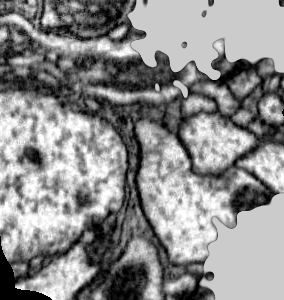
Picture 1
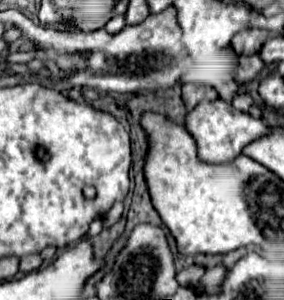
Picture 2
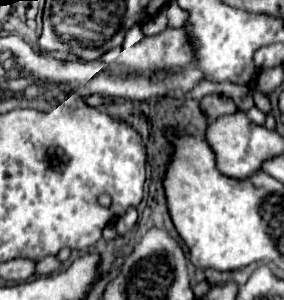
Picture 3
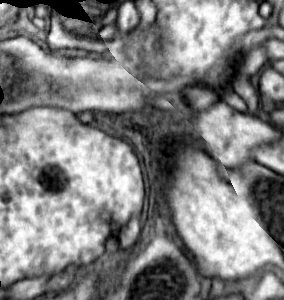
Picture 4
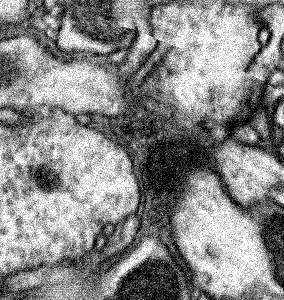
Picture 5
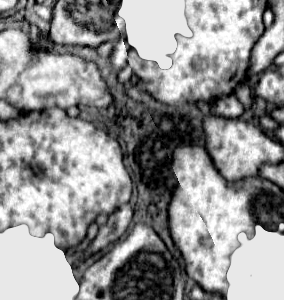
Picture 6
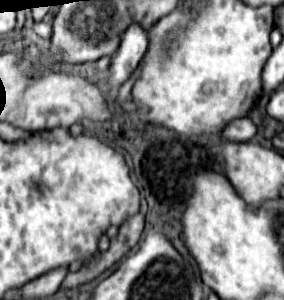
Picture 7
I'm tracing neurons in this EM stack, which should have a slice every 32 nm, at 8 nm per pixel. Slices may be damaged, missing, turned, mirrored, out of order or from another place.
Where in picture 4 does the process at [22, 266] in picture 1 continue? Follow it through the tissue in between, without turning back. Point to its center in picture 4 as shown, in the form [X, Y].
[58, 283]

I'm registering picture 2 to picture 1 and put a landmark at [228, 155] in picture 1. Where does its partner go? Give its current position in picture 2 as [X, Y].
[231, 141]

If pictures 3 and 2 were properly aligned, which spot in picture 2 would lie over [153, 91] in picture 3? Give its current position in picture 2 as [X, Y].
[134, 82]

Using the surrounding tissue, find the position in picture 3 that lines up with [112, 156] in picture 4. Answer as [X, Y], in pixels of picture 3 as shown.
[116, 141]

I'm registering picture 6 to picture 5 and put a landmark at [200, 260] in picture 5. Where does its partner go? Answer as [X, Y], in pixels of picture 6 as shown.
[192, 251]

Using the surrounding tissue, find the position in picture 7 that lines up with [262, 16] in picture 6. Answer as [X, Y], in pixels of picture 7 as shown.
[269, 37]

